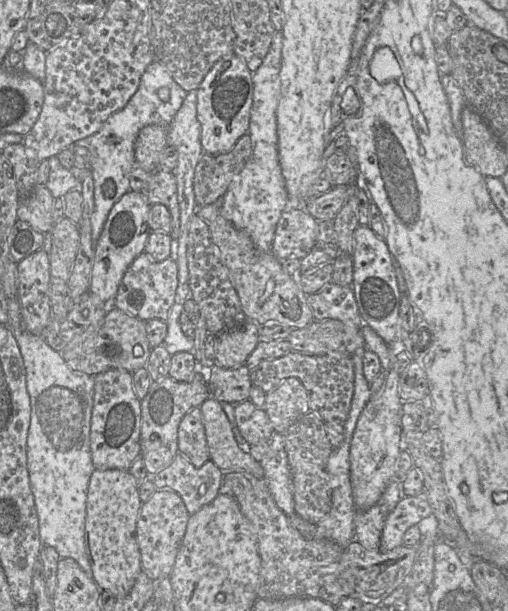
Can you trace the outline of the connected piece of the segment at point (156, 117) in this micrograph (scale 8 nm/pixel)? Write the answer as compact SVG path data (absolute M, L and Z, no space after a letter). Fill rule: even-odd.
M154 60L145 69L137 91L128 103L113 113L97 133L73 144L75 147L85 147L90 152L89 168L94 184L94 211L91 216L93 247L99 239L111 208L124 194L130 191L129 176L136 165L134 145L138 133L143 127L151 124L157 124L167 129L186 96L187 92L174 81L167 68L159 61ZM163 87L170 91L170 99L167 102L162 101L158 96L158 90ZM106 179L112 179L115 182L116 193L113 197L106 197L103 193L102 186Z

